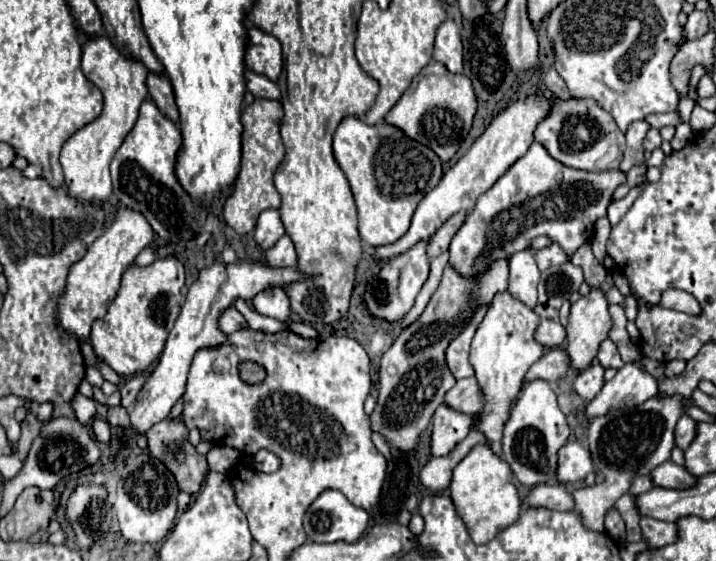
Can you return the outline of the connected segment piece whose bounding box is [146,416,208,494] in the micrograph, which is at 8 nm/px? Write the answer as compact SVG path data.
M182 416L154 424L146 432L146 438L152 456L172 470L180 490L186 490L188 494L198 492L204 474L208 472L208 464L206 458L196 454L194 446L188 442L188 430L182 424Z

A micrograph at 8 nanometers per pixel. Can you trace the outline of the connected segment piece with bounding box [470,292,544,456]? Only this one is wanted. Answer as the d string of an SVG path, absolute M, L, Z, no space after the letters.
M502 292L494 296L472 340L470 364L474 368L474 376L478 380L484 398L474 428L486 436L486 442L496 456L502 456L502 432L510 418L512 402L518 398L520 390L524 388L524 376L530 370L530 366L538 362L544 354L544 348L534 340L536 324L538 324L538 316L534 314L532 308L520 304L508 292Z

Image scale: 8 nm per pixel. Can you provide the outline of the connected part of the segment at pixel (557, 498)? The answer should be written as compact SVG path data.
M538 484L522 500L526 508L548 508L548 510L572 510L572 496L562 484Z

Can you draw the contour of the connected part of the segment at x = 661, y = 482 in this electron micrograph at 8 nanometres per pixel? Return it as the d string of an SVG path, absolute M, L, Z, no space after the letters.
M672 460L654 468L650 472L650 480L654 486L662 488L690 488L696 482L696 478L684 466L678 466Z

